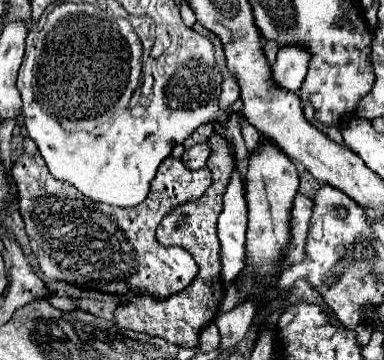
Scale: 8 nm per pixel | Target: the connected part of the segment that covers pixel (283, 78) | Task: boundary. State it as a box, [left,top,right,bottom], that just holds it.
[271,46,309,90]

